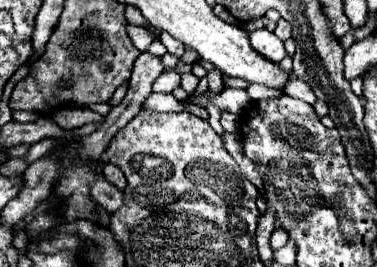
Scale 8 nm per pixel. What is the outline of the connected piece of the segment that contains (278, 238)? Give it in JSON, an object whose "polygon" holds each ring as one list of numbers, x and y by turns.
{"polygon":[[275,228,273,234,271,234,271,248,277,250,277,248,281,248,287,240,289,240,289,232,287,232,285,228]]}

